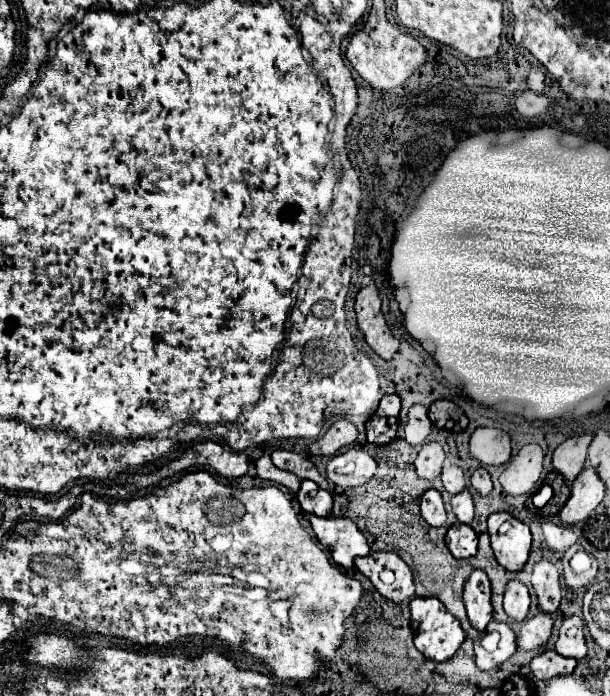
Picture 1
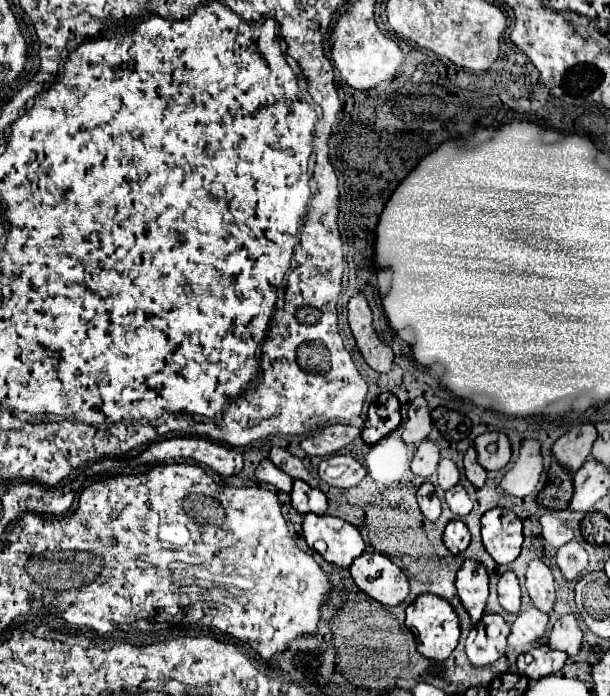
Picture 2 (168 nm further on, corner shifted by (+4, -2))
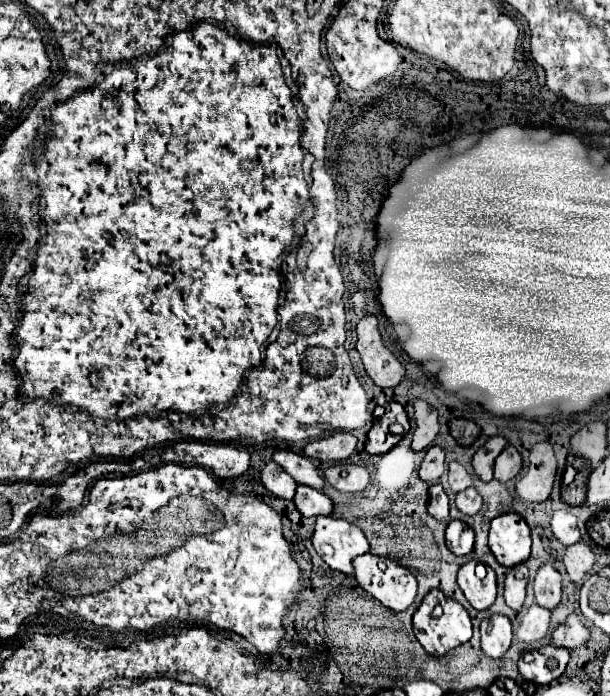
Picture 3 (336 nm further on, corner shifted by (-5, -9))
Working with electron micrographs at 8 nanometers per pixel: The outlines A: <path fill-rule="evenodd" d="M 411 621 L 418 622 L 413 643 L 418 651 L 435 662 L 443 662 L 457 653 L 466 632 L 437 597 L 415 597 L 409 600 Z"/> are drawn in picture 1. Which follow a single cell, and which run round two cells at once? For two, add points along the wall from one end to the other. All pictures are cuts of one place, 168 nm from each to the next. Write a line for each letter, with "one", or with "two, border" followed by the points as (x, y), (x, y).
A: one

